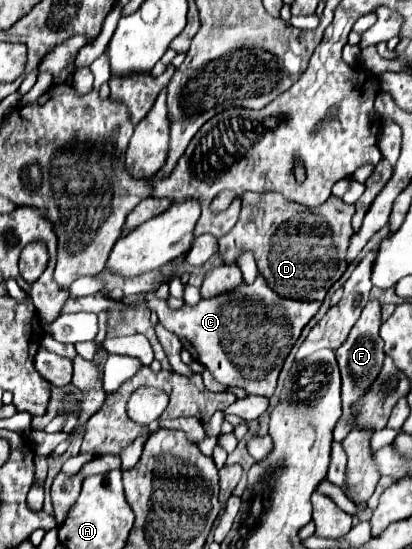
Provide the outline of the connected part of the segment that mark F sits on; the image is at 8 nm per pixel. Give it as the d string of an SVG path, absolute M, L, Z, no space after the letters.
M372 300L364 306L362 316L358 318L358 322L354 324L354 328L350 330L350 336L346 338L346 342L336 350L336 358L338 358L338 366L342 372L342 418L338 420L336 428L334 428L334 440L342 442L344 436L352 430L354 420L352 420L352 412L350 406L364 394L364 390L376 380L376 374L382 368L382 360L384 360L384 342L380 338L380 324L382 324L382 306L378 300Z

